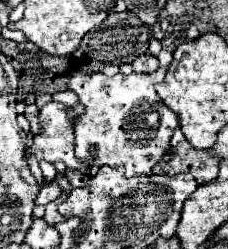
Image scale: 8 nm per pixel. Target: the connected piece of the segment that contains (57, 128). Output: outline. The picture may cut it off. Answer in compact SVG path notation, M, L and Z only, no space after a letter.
M50 101L40 109L40 125L42 131L38 135L34 135L34 145L30 149L26 149L26 155L34 155L38 161L48 161L48 163L56 163L62 161L68 169L78 169L82 173L88 173L88 165L90 161L80 161L74 155L74 117L70 117L70 109L64 107L60 109L58 103Z

